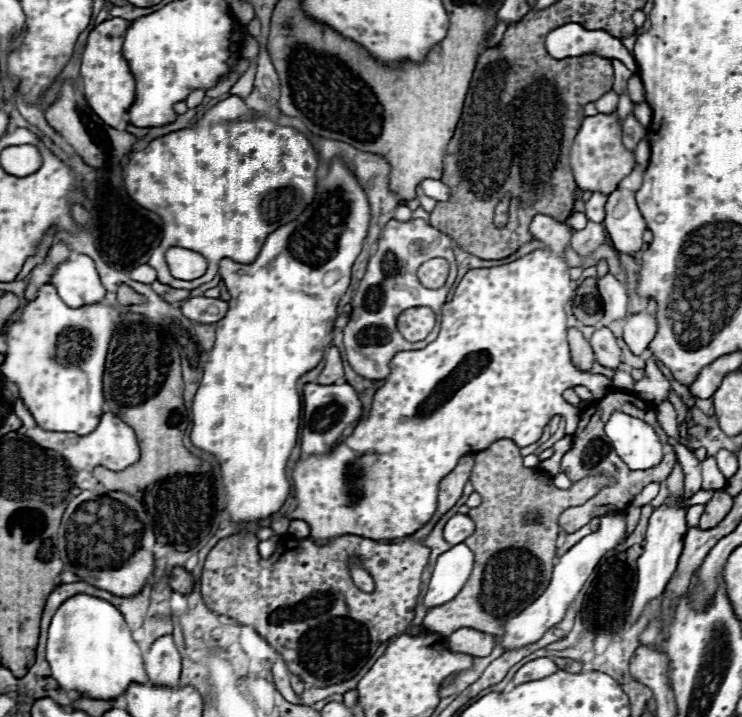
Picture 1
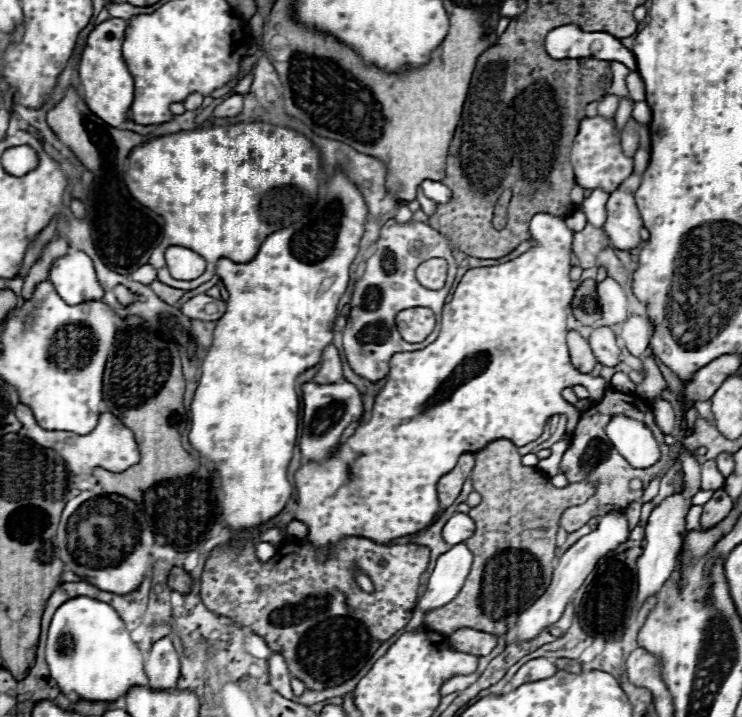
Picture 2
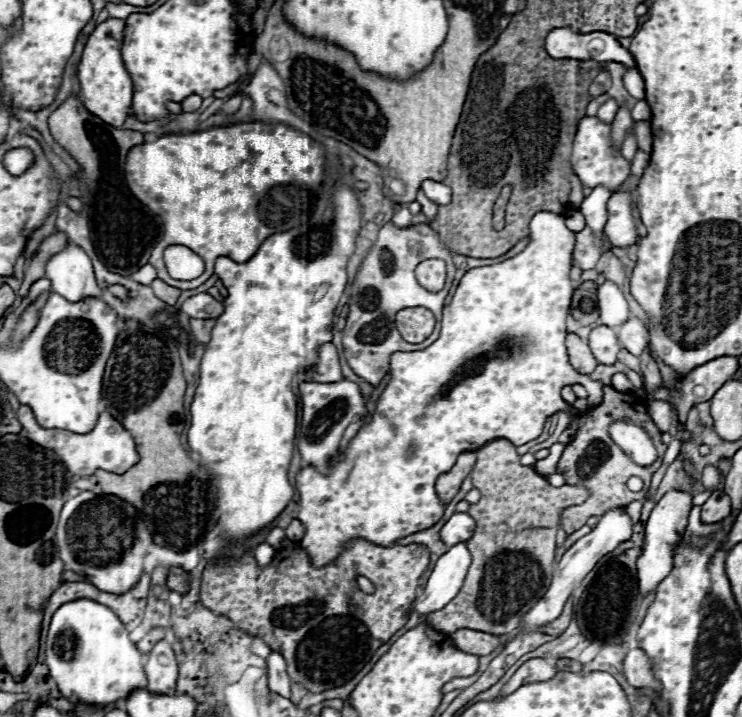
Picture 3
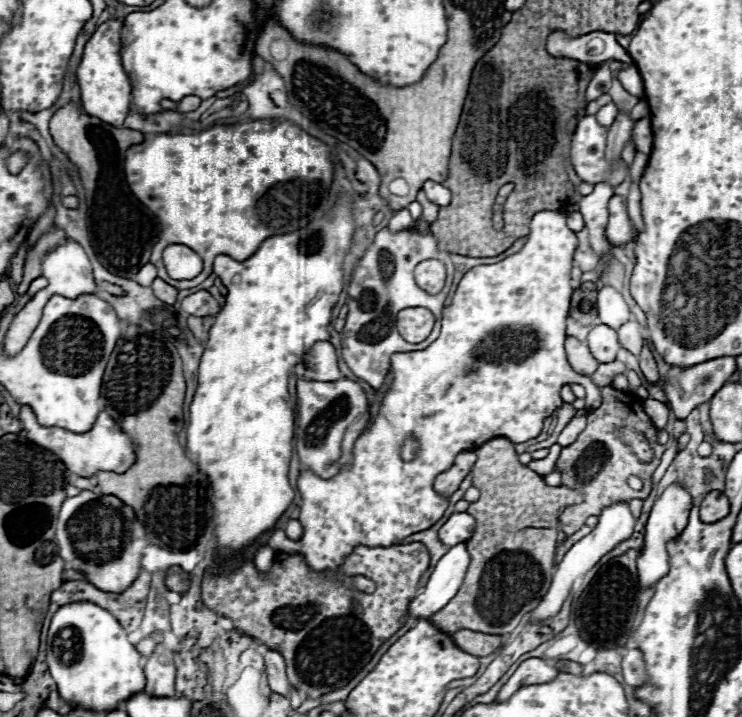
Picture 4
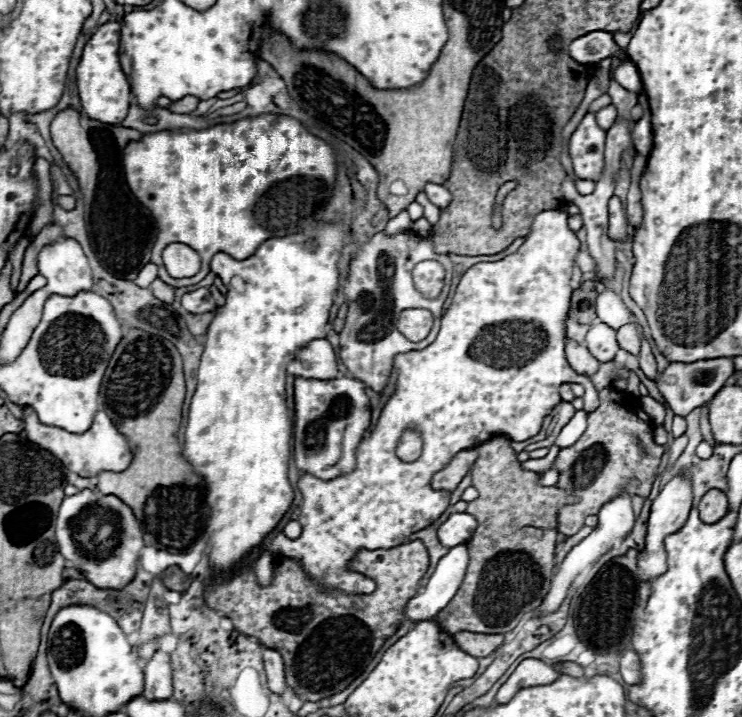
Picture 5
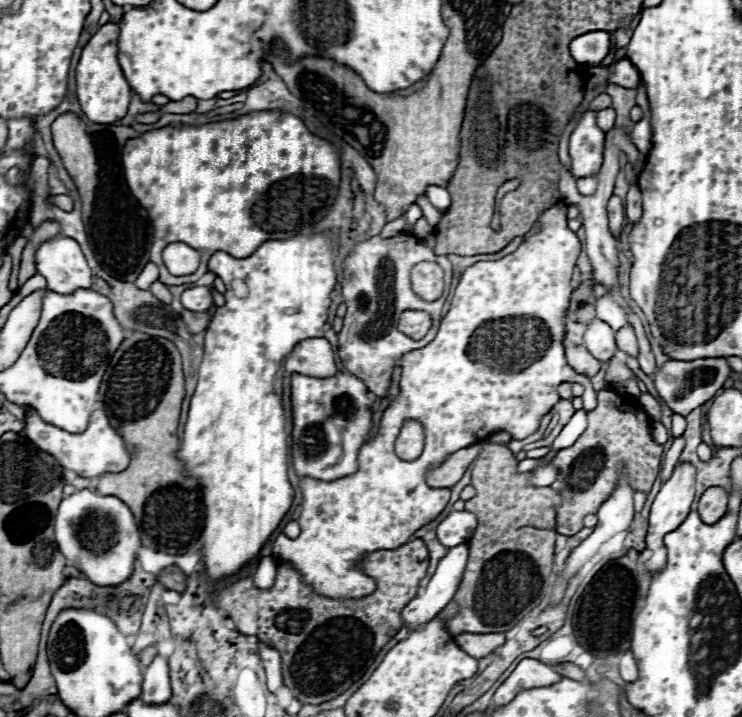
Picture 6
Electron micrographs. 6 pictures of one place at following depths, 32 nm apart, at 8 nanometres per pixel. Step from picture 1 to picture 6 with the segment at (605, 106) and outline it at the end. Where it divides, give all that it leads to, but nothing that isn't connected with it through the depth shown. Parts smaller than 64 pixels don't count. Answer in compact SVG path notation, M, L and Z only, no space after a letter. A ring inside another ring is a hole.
M612 108L600 110L600 112L598 112L598 128L604 130L604 132L612 130L612 128L614 128L614 118L616 118L616 114L614 114Z

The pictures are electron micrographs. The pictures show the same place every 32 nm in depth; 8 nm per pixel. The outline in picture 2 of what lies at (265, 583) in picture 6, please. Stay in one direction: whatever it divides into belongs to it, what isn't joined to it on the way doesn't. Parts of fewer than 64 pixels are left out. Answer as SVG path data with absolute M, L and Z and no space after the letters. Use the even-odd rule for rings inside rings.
M260 542L256 546L256 556L260 562L268 562L274 556L274 552L276 552L276 548L270 542Z

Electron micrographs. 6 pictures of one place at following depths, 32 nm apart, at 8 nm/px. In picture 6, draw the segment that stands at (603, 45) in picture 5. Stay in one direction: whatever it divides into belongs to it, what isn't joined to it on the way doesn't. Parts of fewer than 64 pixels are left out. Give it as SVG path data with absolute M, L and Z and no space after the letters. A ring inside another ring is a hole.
M592 30L570 42L570 56L578 64L598 66L610 52L610 34L604 30Z

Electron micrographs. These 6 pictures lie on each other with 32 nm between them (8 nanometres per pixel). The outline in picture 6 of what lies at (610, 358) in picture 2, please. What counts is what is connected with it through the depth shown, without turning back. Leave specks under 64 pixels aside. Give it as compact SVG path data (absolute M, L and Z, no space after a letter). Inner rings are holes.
M594 318L588 324L588 330L584 332L584 346L598 360L602 360L602 362L610 360L614 356L614 352L616 352L616 342L614 342L612 328L608 324L604 324L602 320Z

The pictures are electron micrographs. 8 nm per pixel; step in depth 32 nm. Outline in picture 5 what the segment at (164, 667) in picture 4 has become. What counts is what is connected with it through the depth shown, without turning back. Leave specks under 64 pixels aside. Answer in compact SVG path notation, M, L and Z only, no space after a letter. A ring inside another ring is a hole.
M156 652L144 670L144 692L146 700L168 700L172 696L172 666L170 656Z

